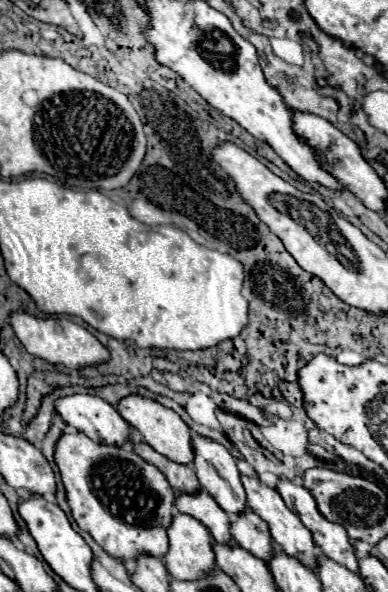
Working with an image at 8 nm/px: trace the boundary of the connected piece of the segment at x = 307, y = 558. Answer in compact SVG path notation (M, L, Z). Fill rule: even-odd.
M242 475L242 483L244 483L244 489L246 489L246 503L248 503L248 507L250 507L258 517L262 517L262 519L268 523L270 535L272 535L272 539L278 543L278 547L280 547L284 553L288 553L288 555L300 559L306 567L314 569L318 547L316 547L316 543L314 543L314 539L312 539L312 533L300 523L298 515L292 513L292 511L284 505L284 501L282 501L282 497L278 495L278 491L272 489L272 487L268 487L264 481L260 481L260 477Z

